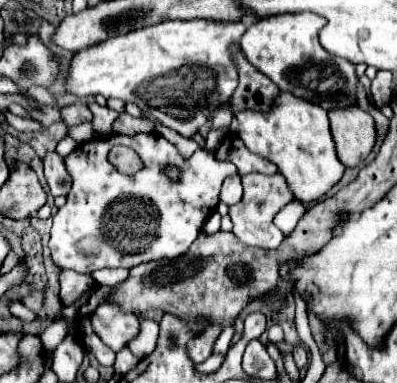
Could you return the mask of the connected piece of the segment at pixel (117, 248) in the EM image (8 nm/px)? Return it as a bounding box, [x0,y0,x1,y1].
[48,133,236,273]

